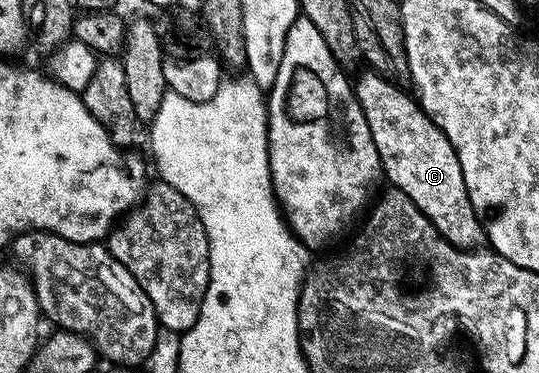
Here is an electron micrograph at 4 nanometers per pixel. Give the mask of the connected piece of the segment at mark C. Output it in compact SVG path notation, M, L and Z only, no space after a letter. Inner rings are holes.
M365 72L361 79L356 79L355 89L387 182L389 178L388 185L402 190L452 246L461 250L484 247L485 224L475 212L471 196L467 196L459 156L455 156L451 140L423 113L421 103L408 89L401 90L405 88L388 82L382 74Z

